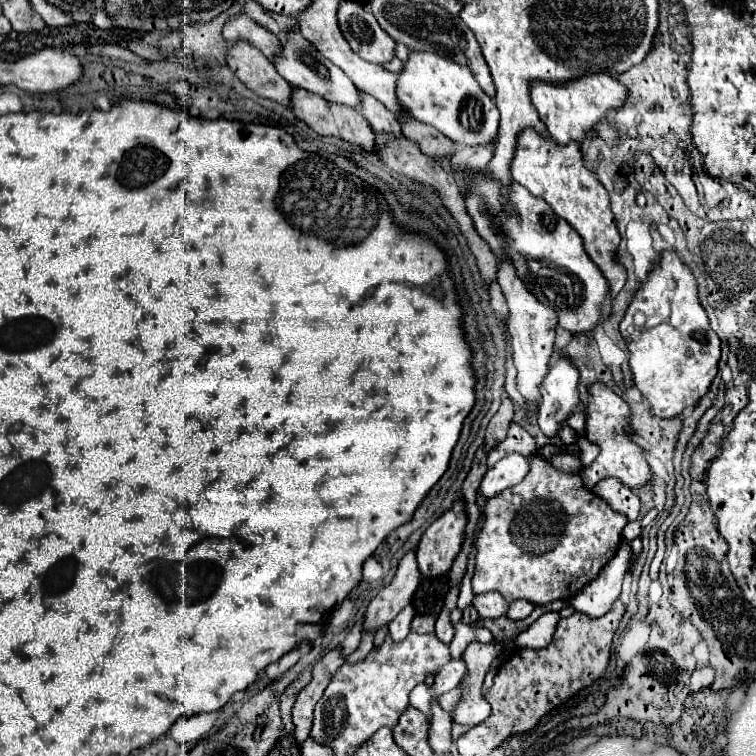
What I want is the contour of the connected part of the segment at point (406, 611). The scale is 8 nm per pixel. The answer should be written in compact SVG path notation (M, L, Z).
M407 604L407 606L391 620L391 624L389 624L389 634L391 634L391 638L393 638L395 642L403 640L403 638L409 634L413 616L415 616L415 608L413 608L413 604Z

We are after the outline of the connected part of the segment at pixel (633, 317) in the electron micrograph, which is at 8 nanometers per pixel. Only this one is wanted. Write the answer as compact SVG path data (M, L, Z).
M675 252L661 256L649 280L635 292L619 328L631 352L633 384L649 400L655 416L675 418L707 394L717 374L721 340L711 330L709 318L697 300L697 284L691 270Z

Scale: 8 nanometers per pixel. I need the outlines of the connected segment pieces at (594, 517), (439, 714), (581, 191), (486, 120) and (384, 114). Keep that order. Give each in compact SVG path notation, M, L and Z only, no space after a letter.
M535 454L529 456L531 468L527 478L507 488L485 506L485 524L477 536L477 564L473 574L473 592L499 592L507 602L525 598L533 604L549 604L555 600L569 602L577 592L597 578L601 568L619 550L627 516L615 512L603 498L583 486L579 472L563 472L553 468L549 460Z
M437 698L431 702L433 708L433 722L427 734L427 742L433 748L433 752L449 752L451 748L451 716L439 708Z
M523 130L517 140L515 158L511 164L513 180L525 186L531 194L541 196L551 210L565 218L583 238L585 250L591 260L599 266L603 276L609 282L609 292L617 296L627 282L627 270L617 260L617 248L621 242L615 216L609 208L609 194L603 184L595 178L595 174L585 166L579 142L557 144L555 140L541 138L535 130Z
M411 52L397 80L397 96L415 120L429 124L461 146L493 146L499 130L499 110L479 88L473 74L439 54Z
M361 94L361 100L363 100L361 102L361 112L369 120L369 124L371 124L371 128L375 132L381 132L381 134L403 134L399 122L395 122L393 114L381 102L377 102L375 98L371 98L367 94Z

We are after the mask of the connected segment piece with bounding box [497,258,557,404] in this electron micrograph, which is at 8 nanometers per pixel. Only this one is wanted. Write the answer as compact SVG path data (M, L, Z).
M509 258L499 260L499 272L497 272L497 282L503 290L503 296L509 306L509 320L507 320L507 330L511 336L511 350L513 350L513 360L517 368L517 388L519 392L527 398L527 404L533 400L539 402L539 384L545 378L553 354L553 340L555 340L555 326L557 326L557 314L549 306L541 304L529 290L523 286L523 280L515 274L515 266Z

